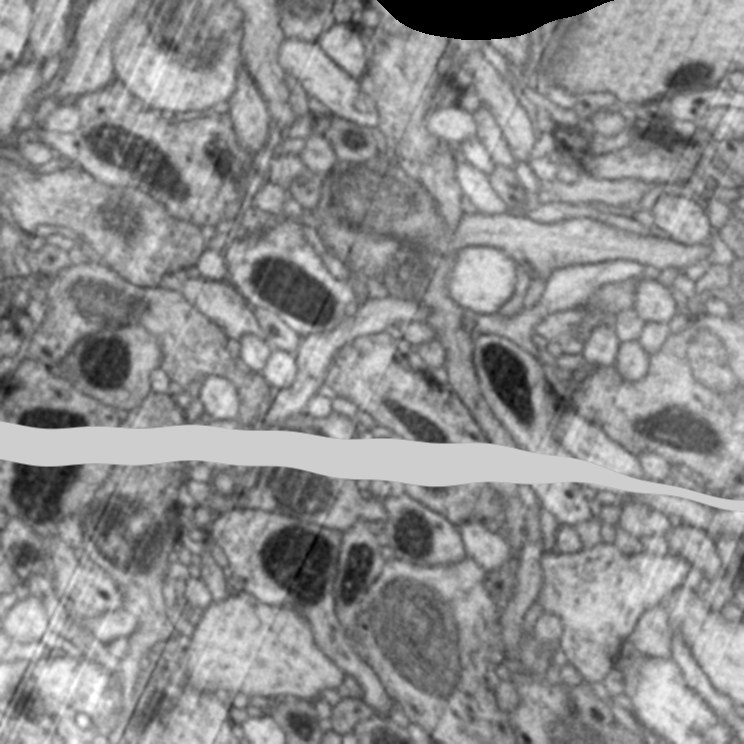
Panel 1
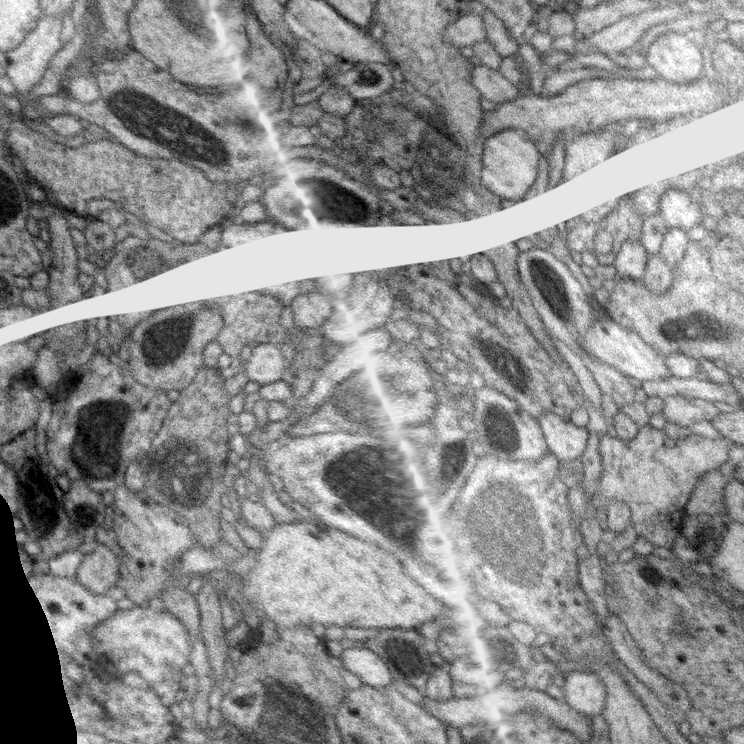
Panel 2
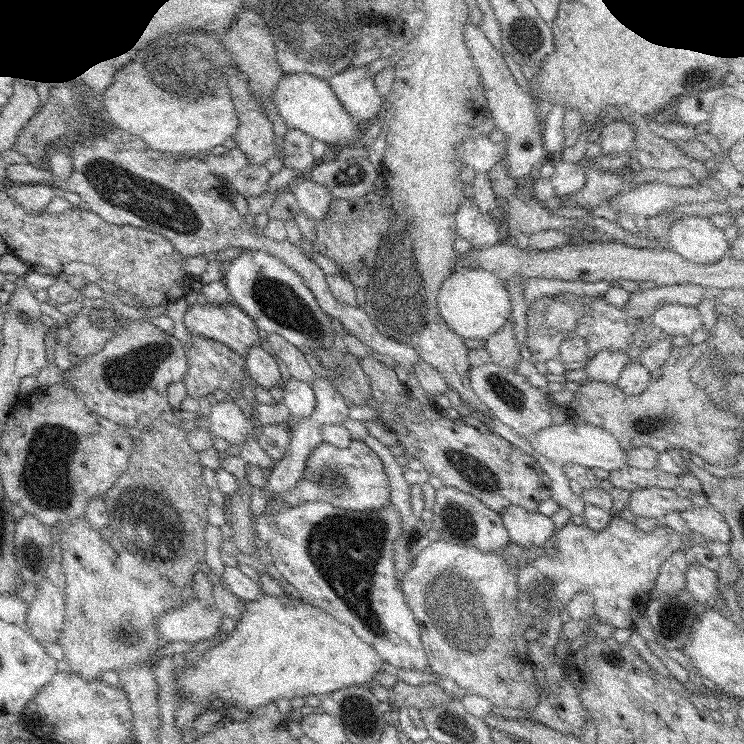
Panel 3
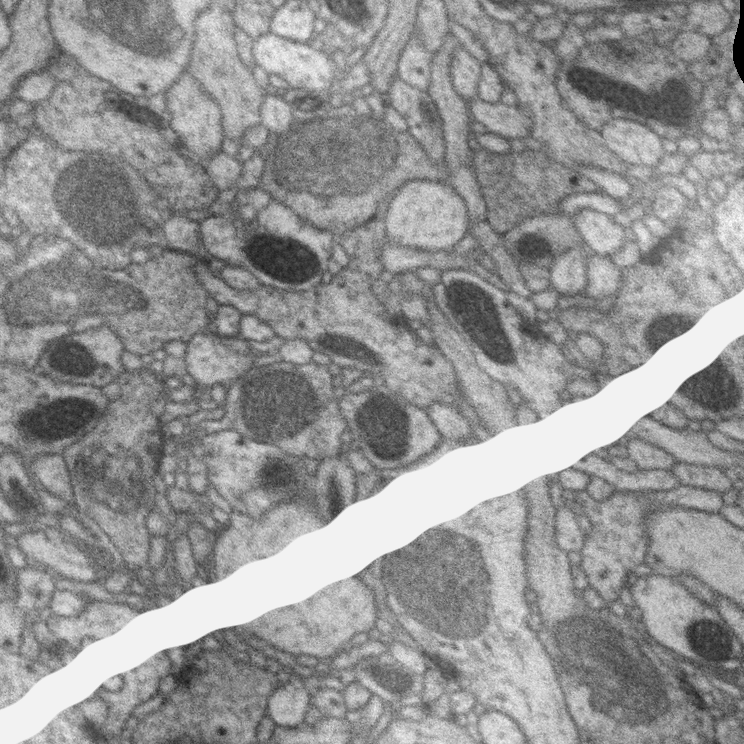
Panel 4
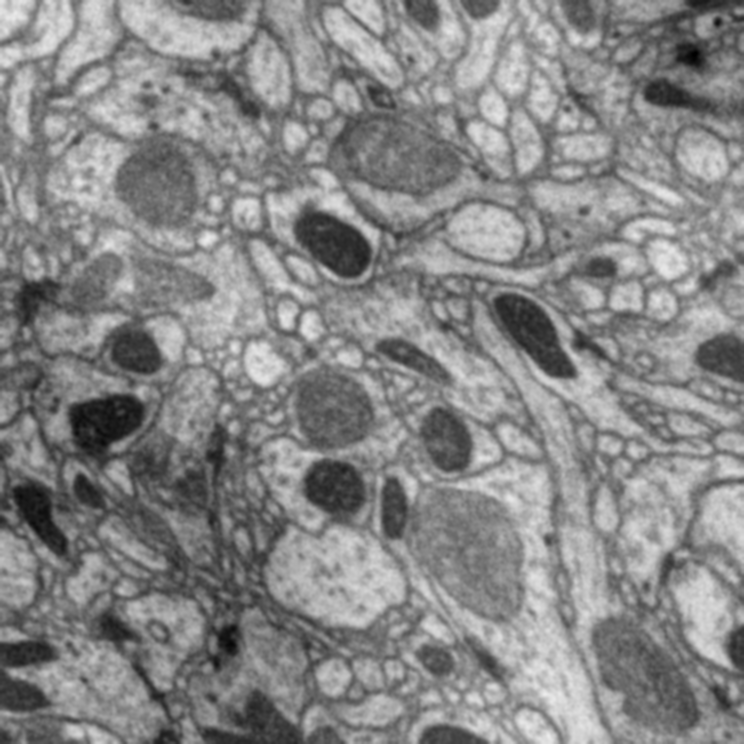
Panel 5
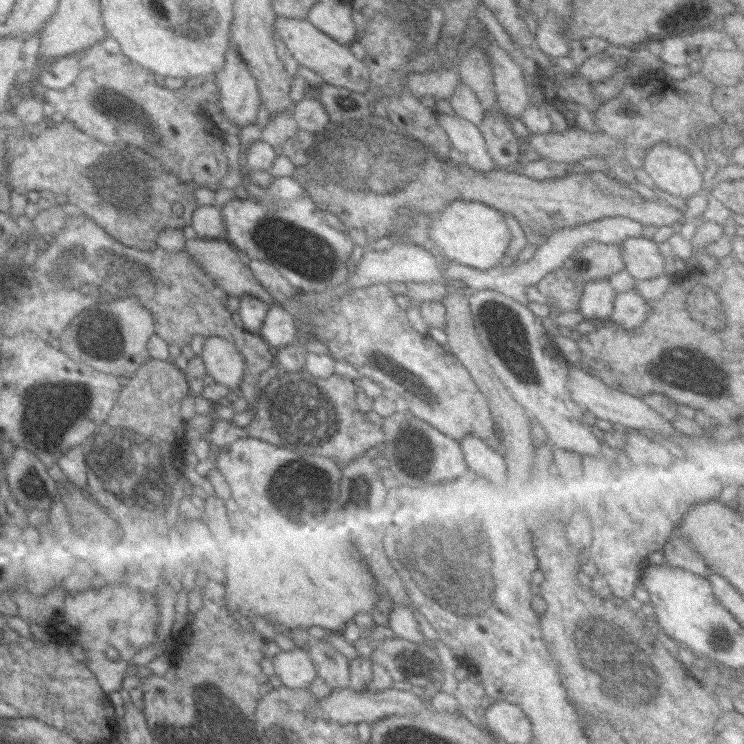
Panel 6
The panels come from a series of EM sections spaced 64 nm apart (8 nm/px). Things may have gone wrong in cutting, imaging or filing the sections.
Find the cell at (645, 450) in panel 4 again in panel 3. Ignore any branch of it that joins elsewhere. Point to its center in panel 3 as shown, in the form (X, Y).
(644, 502)

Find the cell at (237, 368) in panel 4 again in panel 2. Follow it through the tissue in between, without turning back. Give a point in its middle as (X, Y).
(264, 366)

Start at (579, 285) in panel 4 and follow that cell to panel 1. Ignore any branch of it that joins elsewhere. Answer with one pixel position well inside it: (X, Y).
(600, 349)

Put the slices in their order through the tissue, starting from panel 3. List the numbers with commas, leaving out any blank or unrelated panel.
3, 2, 1, 6, 5, 4

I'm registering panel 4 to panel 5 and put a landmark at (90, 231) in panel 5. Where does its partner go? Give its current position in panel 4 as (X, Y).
(31, 242)

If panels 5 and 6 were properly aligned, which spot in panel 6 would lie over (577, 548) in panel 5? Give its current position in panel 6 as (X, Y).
(550, 550)

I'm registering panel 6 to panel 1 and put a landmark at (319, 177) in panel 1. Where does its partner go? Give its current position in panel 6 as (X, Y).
(313, 140)

